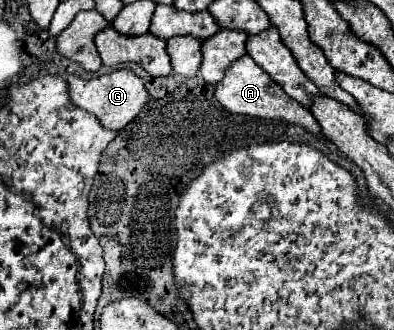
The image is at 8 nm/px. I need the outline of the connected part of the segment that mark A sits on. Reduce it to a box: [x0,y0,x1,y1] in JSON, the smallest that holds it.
[215,54,321,136]

